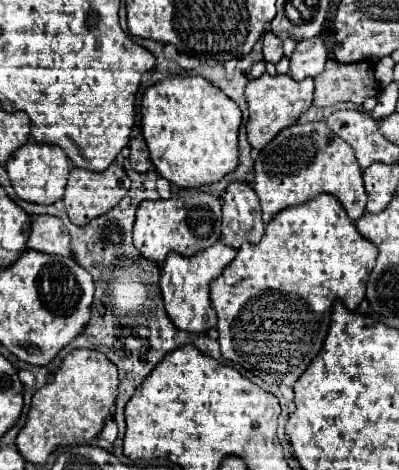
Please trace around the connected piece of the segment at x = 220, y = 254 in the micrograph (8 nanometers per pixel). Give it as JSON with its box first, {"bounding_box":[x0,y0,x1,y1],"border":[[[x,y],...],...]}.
{"bounding_box":[161,240,235,332],"border":[[[221,240],[207,250],[185,258],[177,252],[171,252],[161,266],[161,294],[165,302],[167,316],[171,322],[185,332],[207,332],[215,328],[215,310],[209,300],[209,284],[233,262],[235,250],[231,246],[225,246]]]}

